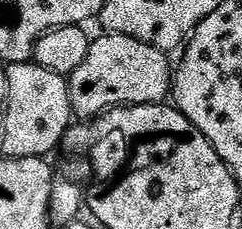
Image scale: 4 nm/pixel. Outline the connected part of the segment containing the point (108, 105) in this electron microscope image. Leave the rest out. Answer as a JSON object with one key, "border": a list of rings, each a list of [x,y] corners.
{"border":[[[105,32],[99,33],[99,38],[95,37],[91,41],[88,48],[88,57],[84,60],[84,64],[80,64],[80,68],[76,68],[76,72],[72,72],[68,76],[70,83],[70,108],[71,111],[79,119],[87,120],[97,117],[98,114],[103,114],[112,109],[114,106],[153,106],[155,104],[162,104],[167,101],[168,95],[172,90],[172,62],[169,62],[167,55],[155,48],[152,44],[144,44],[144,40],[136,40],[132,36],[124,36],[123,34],[107,34]]]}

